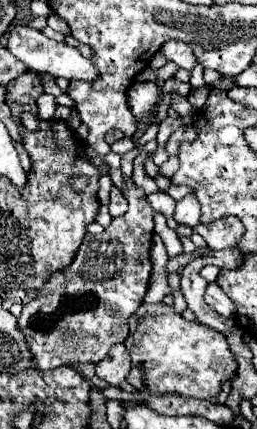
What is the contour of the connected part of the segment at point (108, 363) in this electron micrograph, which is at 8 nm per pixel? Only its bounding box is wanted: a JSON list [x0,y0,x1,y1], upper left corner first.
[96,344,130,386]

